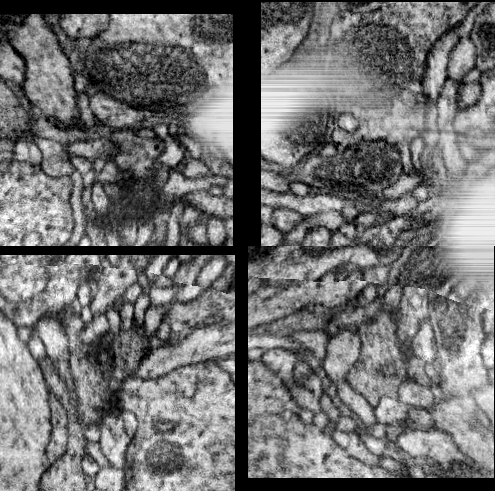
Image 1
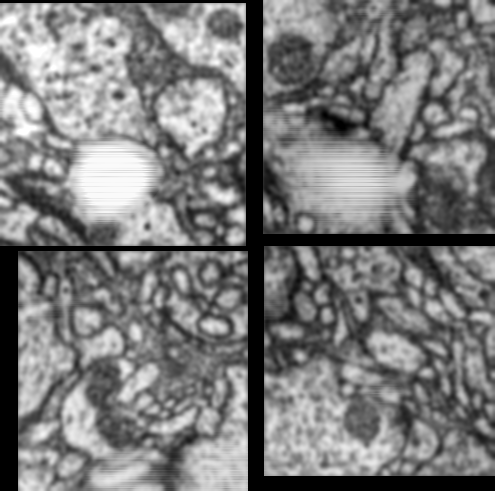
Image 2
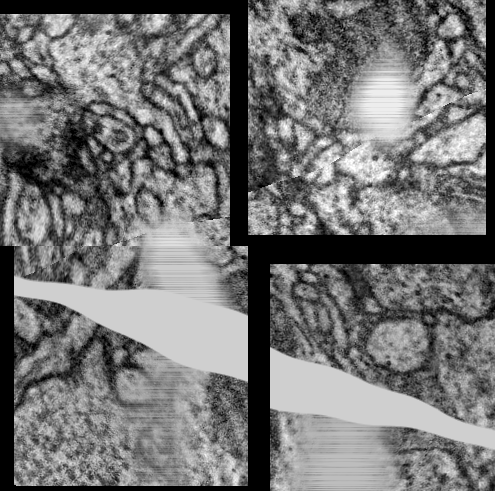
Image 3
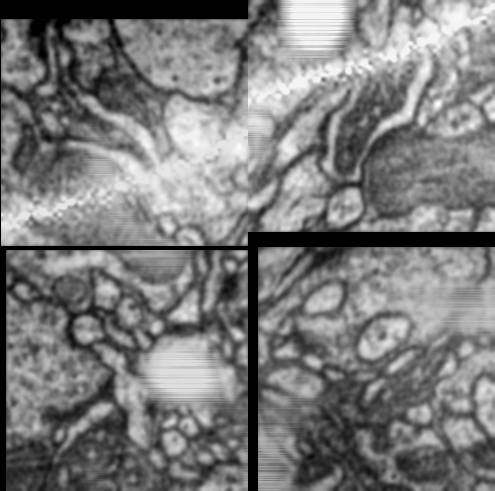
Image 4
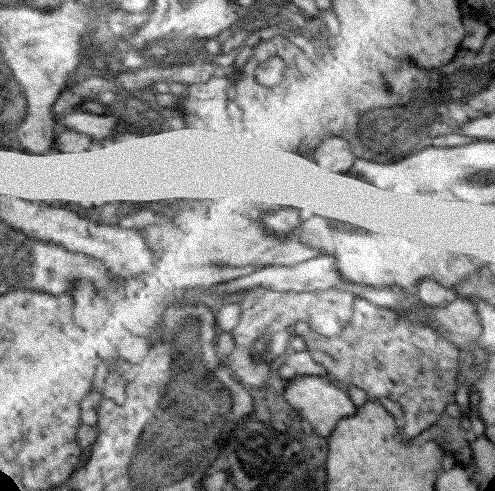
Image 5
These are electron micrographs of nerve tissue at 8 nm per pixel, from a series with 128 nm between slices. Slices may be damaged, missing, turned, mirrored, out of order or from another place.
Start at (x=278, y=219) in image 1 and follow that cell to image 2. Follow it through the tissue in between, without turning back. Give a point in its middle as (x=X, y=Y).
(x=207, y=220)

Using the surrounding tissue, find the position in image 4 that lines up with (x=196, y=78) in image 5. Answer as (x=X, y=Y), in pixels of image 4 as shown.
(x=321, y=411)

